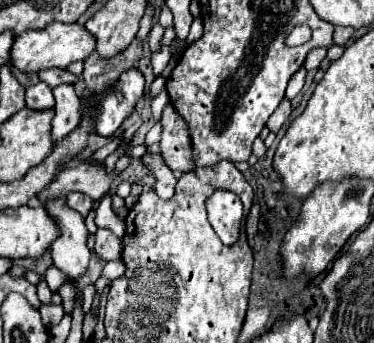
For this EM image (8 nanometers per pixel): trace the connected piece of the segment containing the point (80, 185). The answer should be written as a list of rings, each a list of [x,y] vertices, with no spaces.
[[[81,161],[75,167],[65,167],[55,181],[43,189],[37,199],[51,199],[51,197],[59,197],[61,193],[71,193],[71,191],[79,191],[85,193],[87,197],[91,197],[93,201],[99,201],[107,191],[111,181],[117,177],[119,173],[107,173],[103,163],[97,161]]]

